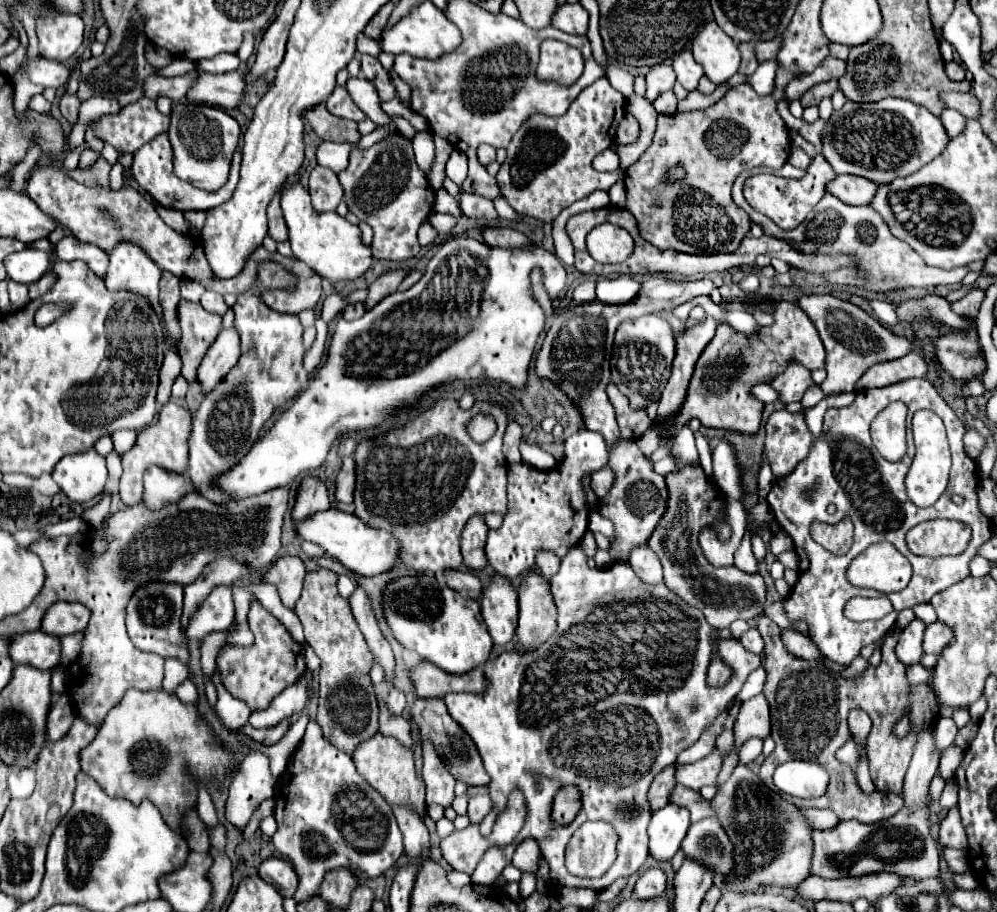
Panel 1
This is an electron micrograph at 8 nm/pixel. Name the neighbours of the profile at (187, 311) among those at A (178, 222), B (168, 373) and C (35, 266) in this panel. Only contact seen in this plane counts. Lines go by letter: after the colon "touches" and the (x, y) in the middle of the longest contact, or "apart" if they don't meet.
A: apart
B: touches (180, 364)
C: apart

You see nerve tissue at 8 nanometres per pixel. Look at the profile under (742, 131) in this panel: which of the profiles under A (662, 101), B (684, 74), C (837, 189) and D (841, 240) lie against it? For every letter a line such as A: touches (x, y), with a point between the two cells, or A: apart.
A: touches (667, 114)
B: apart
C: apart
D: touches (734, 181)

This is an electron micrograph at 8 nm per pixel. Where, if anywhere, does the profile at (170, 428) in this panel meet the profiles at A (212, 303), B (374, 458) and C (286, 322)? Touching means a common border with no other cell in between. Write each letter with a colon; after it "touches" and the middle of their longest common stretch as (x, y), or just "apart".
A: apart
B: apart
C: touches (188, 441)

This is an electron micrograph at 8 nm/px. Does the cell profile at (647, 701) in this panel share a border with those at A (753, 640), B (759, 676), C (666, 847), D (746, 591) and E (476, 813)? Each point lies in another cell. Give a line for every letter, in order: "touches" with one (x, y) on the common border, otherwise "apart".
A: touches (748, 649)
B: touches (746, 679)
C: touches (647, 833)
D: touches (689, 604)
E: touches (491, 806)

